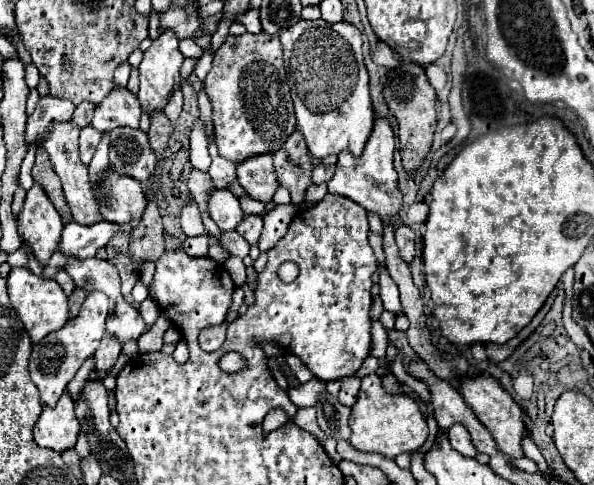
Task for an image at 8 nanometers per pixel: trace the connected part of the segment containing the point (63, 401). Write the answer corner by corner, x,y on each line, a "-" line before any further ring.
69,392
59,398
55,408
45,408
39,414
39,422
33,428
35,442
39,446
51,448
55,452
63,452
65,448
73,448
79,436
79,422
73,412
73,398

